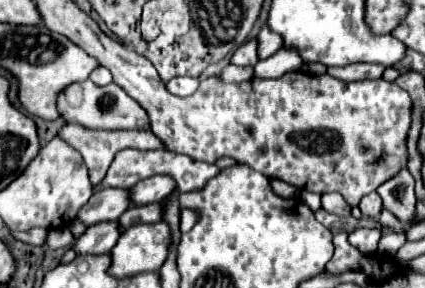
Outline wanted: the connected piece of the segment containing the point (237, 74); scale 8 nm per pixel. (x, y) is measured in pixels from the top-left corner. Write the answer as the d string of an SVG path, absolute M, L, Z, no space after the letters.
M229 64L221 74L219 74L221 82L225 84L239 84L239 82L245 82L245 80L251 80L253 78L253 68L237 68L233 64Z

